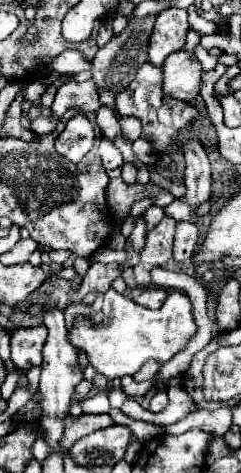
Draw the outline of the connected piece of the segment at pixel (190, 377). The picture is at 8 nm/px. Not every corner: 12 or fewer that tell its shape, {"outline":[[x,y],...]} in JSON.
{"outline":[[215,336],[201,352],[193,356],[183,384],[199,408],[215,410],[223,404],[203,398],[203,360],[221,336]]}

